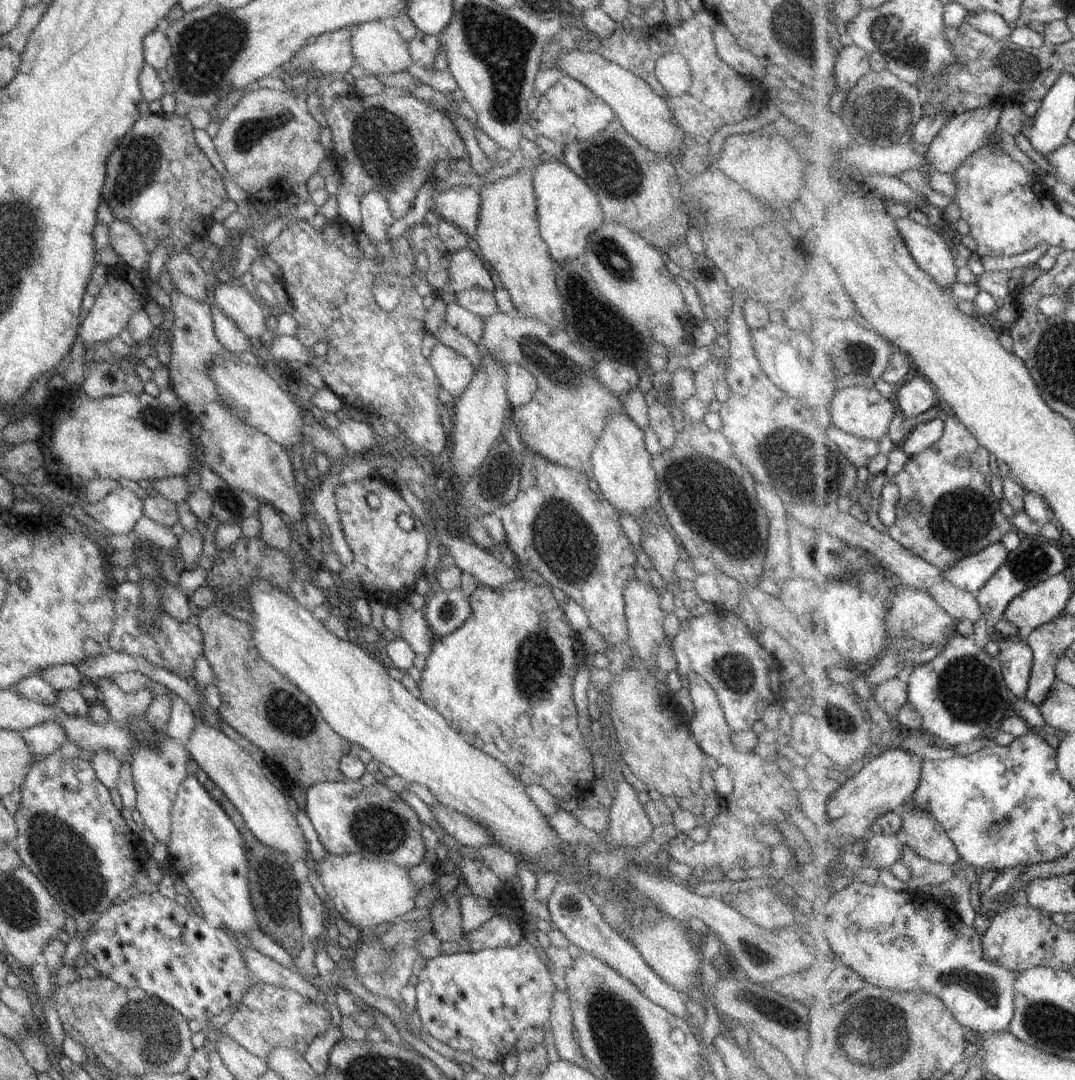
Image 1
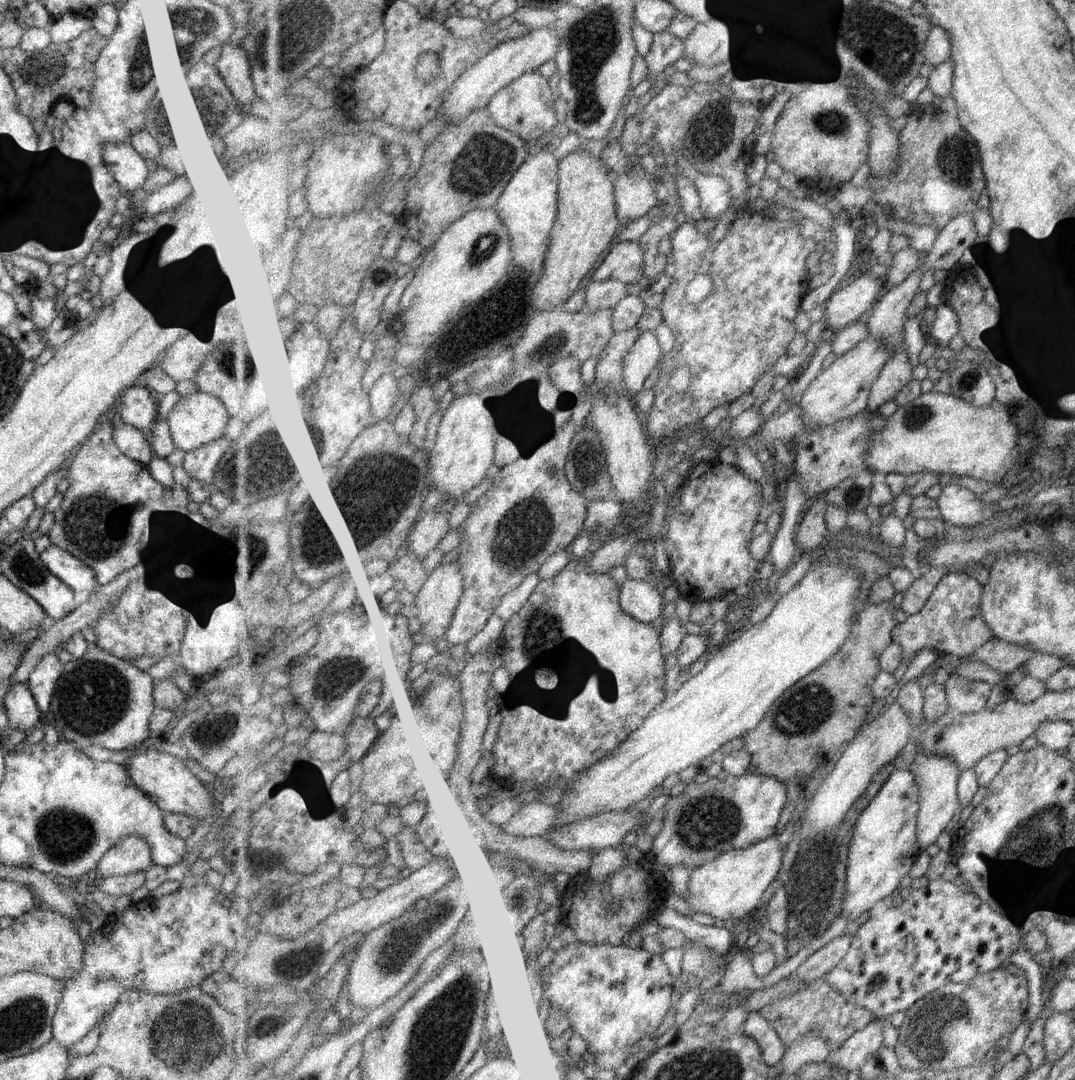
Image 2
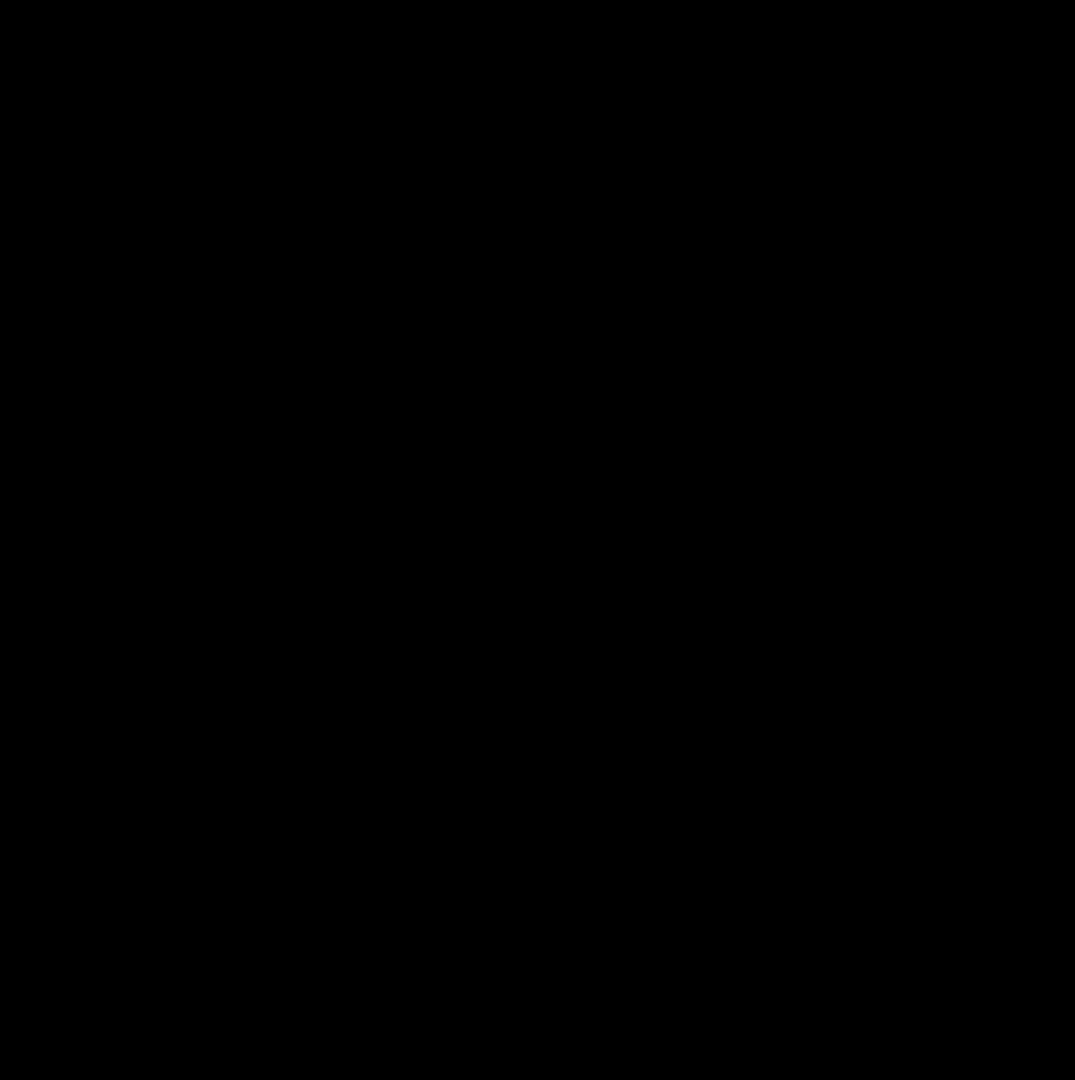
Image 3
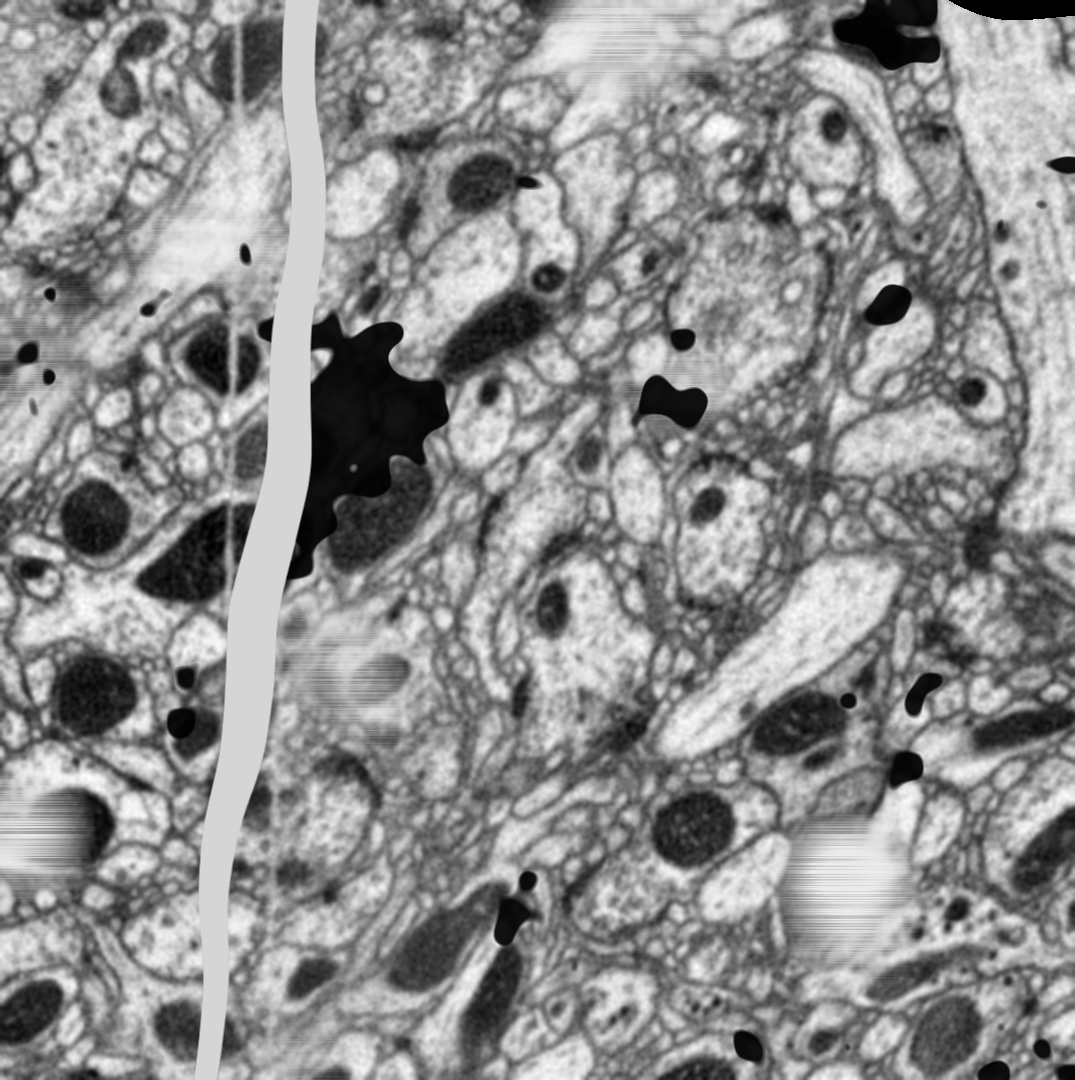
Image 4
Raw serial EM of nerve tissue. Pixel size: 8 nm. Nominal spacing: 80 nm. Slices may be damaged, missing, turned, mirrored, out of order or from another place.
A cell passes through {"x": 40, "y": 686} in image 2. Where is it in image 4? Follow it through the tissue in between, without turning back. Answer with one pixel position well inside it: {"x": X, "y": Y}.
{"x": 38, "y": 677}

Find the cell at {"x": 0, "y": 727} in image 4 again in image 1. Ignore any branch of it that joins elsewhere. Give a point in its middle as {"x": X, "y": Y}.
{"x": 1050, "y": 642}

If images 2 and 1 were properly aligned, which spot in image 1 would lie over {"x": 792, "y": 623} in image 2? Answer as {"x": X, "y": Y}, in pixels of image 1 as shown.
{"x": 300, "y": 630}

